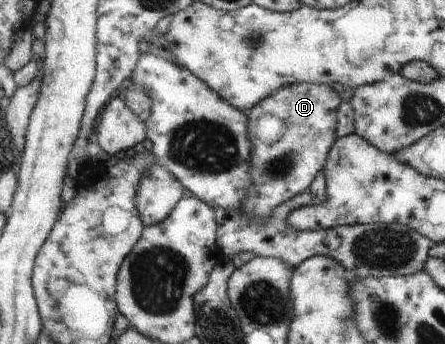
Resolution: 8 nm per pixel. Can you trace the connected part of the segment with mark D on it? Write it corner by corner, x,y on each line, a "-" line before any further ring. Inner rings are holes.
298,83
278,89
275,93
268,95
249,110
247,113
247,129
251,137
250,142
252,143
250,172
254,179
254,186
248,192
248,198
242,206
243,215
248,218
267,217
268,213
274,207
285,203
294,195
299,195
313,183
315,176
322,171
327,154
337,139
337,108
342,102
339,94
339,92
333,90
332,86
325,84
-
263,115
273,115
273,117
277,117
277,119
283,121
285,139
277,139
275,143
266,144
255,135
257,119
261,119

